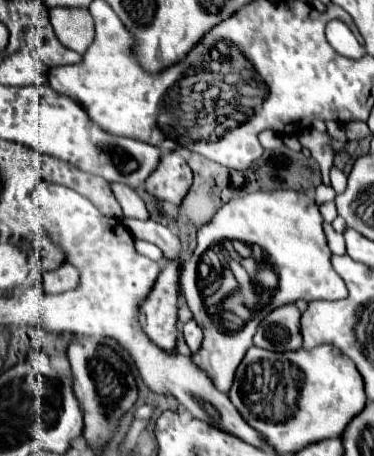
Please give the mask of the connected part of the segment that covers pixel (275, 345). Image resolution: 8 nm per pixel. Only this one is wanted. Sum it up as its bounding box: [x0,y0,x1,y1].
[253,304,303,352]

